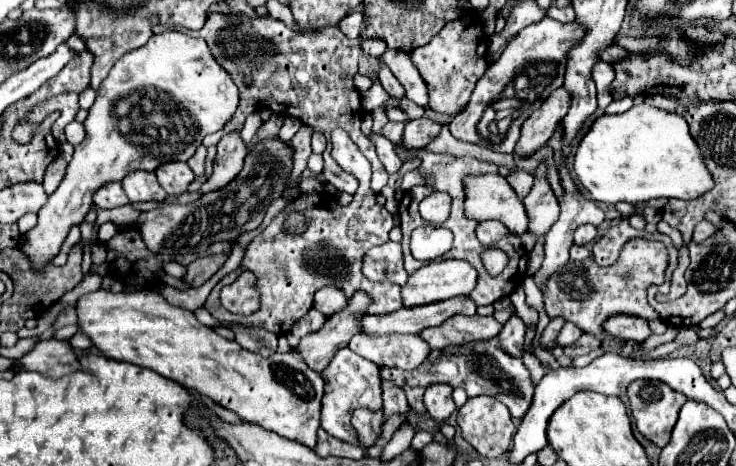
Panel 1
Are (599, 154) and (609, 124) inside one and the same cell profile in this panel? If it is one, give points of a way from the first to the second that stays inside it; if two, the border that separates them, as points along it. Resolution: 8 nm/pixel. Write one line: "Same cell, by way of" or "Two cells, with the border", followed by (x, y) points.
Same cell, by way of (610, 138)

